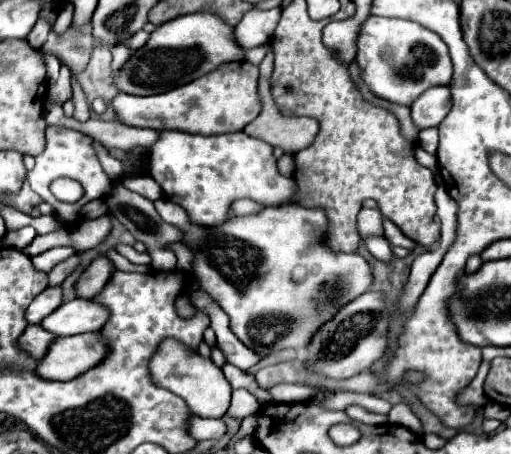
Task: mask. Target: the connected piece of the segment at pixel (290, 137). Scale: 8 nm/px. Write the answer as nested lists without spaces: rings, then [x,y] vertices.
[[[268,47],[266,57],[264,57],[262,63],[258,65],[258,69],[260,69],[258,89],[260,89],[262,111],[260,111],[260,115],[258,115],[250,125],[244,127],[244,133],[250,135],[250,137],[268,141],[270,145],[282,147],[286,155],[294,155],[294,153],[298,153],[300,149],[308,147],[308,145],[314,141],[314,137],[316,137],[316,133],[318,133],[318,121],[312,119],[312,117],[284,117],[284,115],[276,109],[276,105],[274,105],[274,101],[272,101],[272,95],[270,95],[270,73],[272,73],[272,67],[274,67],[274,53],[272,53],[272,49]]]

